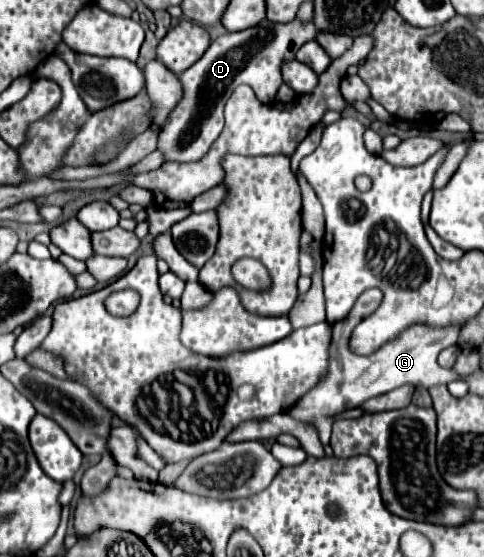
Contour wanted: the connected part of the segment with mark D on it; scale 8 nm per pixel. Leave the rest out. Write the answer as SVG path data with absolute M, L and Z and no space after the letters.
M265 19L261 25L237 31L237 33L225 33L219 39L215 39L209 49L205 51L205 55L191 65L187 71L181 73L181 83L183 83L183 99L181 103L175 107L173 115L169 117L167 125L161 129L159 133L159 149L163 151L167 161L197 161L201 159L201 155L205 155L205 151L209 151L211 143L217 139L217 135L223 129L223 107L225 101L231 97L233 89L241 83L249 85L255 93L257 99L263 103L271 103L273 97L277 95L277 87L283 83L281 79L281 63L283 61L291 61L295 59L295 53L299 51L299 47L311 39L315 39L317 29L313 25L313 21L303 23L299 19L293 19L289 23L271 23L269 19Z

